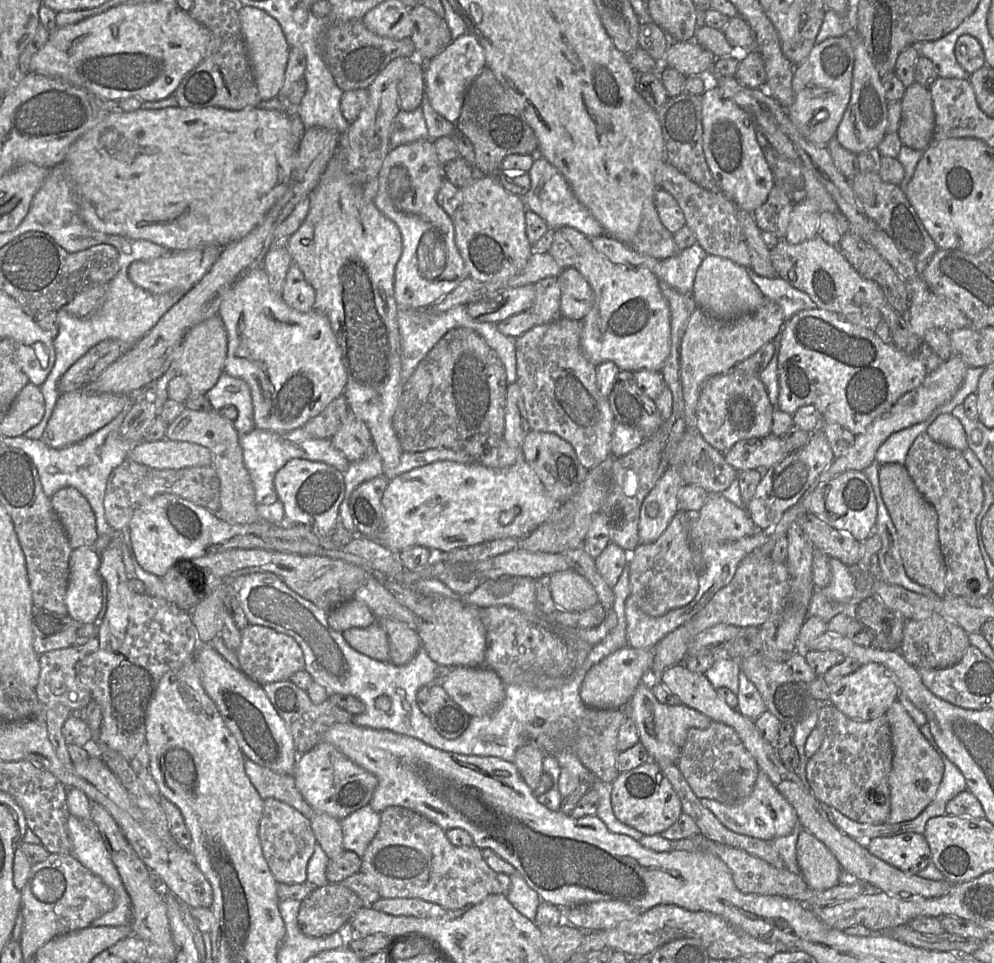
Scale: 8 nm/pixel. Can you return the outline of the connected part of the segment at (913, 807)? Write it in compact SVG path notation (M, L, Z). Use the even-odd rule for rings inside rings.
M899 701L885 713L892 737L892 767L889 773L890 814L887 824L916 818L933 800L943 777L944 766L938 753L920 732L911 716Z

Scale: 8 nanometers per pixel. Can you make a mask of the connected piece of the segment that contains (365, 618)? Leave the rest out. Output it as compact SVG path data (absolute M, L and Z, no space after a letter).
M355 598L328 612L328 624L340 633L350 628L366 628L374 622L376 618L369 608Z

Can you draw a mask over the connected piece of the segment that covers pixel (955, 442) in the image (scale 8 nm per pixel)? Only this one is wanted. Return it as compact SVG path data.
M951 413L939 415L926 432L931 439L940 444L961 452L968 448L965 430L961 422Z

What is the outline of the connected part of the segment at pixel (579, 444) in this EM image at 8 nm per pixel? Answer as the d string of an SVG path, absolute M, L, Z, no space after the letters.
M561 317L551 323L535 325L516 338L516 369L519 385L531 430L552 433L567 441L575 450L580 463L590 470L611 455L611 441L615 418L596 383L596 366L581 349L582 322Z

